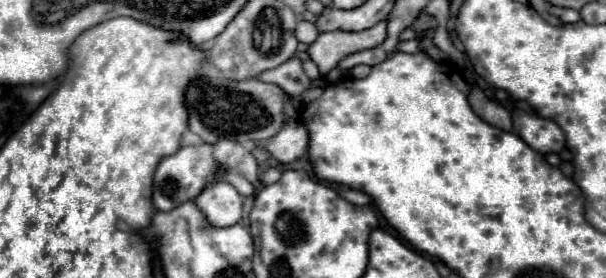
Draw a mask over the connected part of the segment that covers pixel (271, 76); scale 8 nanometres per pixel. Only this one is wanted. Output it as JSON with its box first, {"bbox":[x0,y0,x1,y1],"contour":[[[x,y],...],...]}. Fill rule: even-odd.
{"bbox":[259,57,311,97],"contour":[[[297,57],[281,63],[275,69],[269,69],[269,71],[261,73],[259,79],[265,81],[265,83],[275,83],[275,85],[283,87],[283,91],[293,95],[293,97],[301,95],[311,85],[311,79],[305,75],[303,65],[301,65],[301,61]]]}

